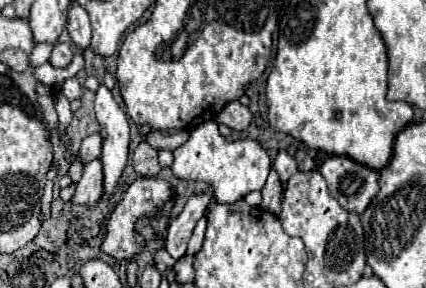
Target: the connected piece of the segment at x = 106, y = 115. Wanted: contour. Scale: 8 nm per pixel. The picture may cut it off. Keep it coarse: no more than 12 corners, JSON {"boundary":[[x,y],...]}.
{"boundary":[[106,85],[96,91],[102,127],[104,197],[112,195],[126,159],[128,117]]}

